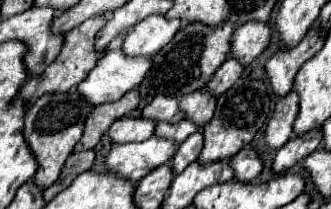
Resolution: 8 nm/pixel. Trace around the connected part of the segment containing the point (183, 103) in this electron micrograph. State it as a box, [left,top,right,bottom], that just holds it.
[179,91,215,131]

